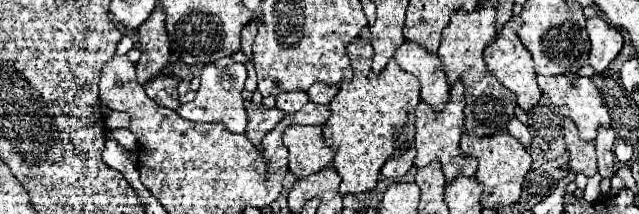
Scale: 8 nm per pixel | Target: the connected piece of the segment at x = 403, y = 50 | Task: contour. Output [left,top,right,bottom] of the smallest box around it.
[395,43,449,113]

